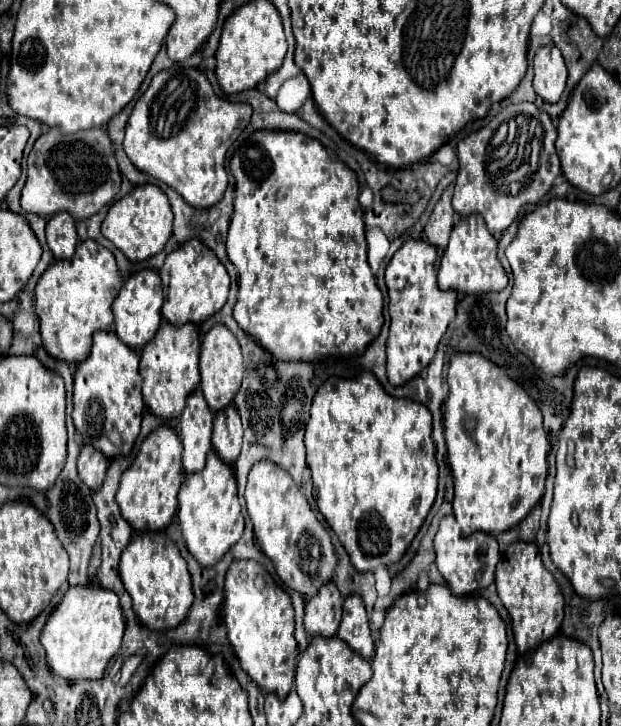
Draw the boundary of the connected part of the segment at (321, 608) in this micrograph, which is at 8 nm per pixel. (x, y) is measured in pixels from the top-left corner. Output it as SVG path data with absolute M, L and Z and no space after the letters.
M324 585L316 597L308 599L304 629L310 637L334 637L342 621L342 603L344 597L338 593L336 585Z

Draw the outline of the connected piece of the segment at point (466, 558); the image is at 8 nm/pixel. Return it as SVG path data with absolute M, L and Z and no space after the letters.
M446 515L440 521L440 529L434 539L436 565L454 595L468 595L478 589L486 589L494 581L494 569L500 561L498 541L490 533L476 531L472 535L458 535L458 523L454 515Z

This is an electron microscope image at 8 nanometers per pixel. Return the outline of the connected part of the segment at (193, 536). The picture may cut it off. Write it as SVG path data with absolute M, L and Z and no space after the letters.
M210 451L206 457L206 467L184 477L178 499L178 523L188 551L204 567L216 565L224 553L242 537L244 531L244 515L240 509L232 467L226 465L214 451Z

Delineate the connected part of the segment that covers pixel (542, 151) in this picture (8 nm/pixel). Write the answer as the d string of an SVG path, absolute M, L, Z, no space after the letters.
M516 103L502 109L484 129L458 143L460 171L452 205L458 215L480 213L492 235L502 235L528 203L538 203L560 175L554 149L556 129L550 117L534 103Z

